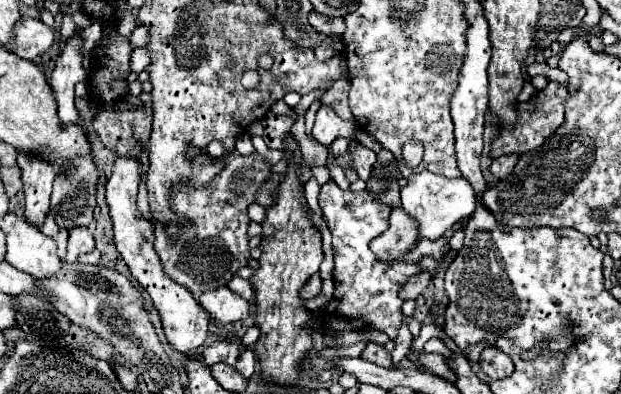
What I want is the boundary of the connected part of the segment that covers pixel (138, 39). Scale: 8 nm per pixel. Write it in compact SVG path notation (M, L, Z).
M137 25L137 29L131 33L131 45L133 47L145 47L149 43L149 27L147 25Z

